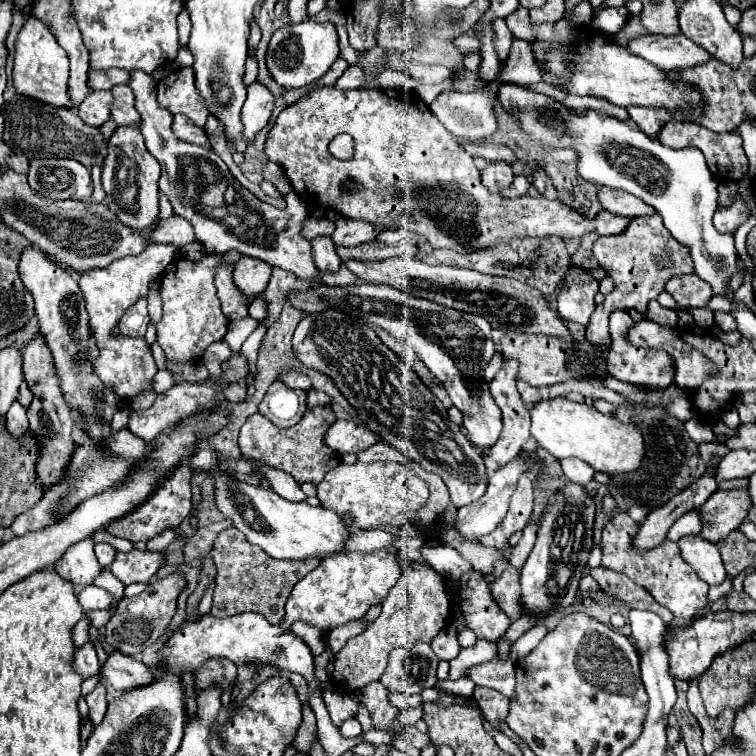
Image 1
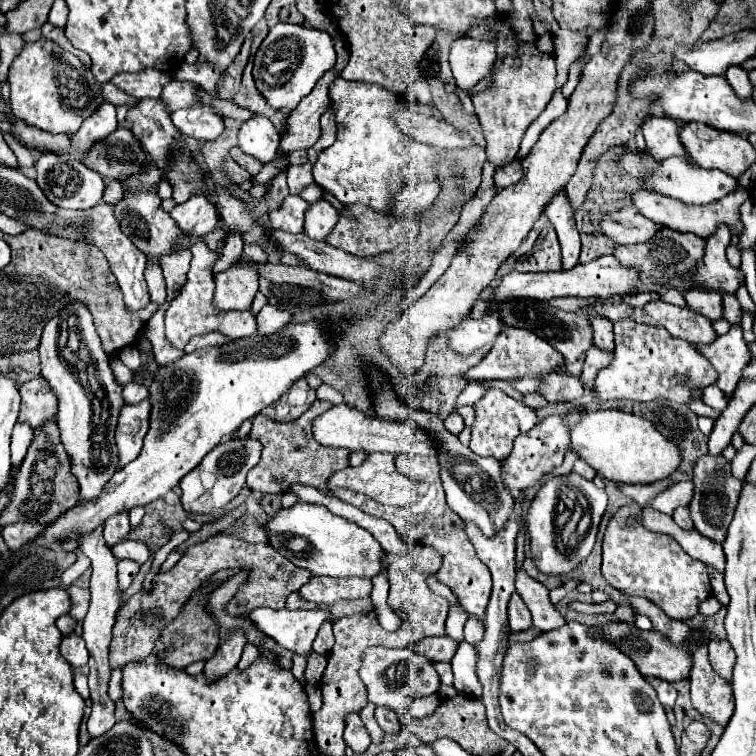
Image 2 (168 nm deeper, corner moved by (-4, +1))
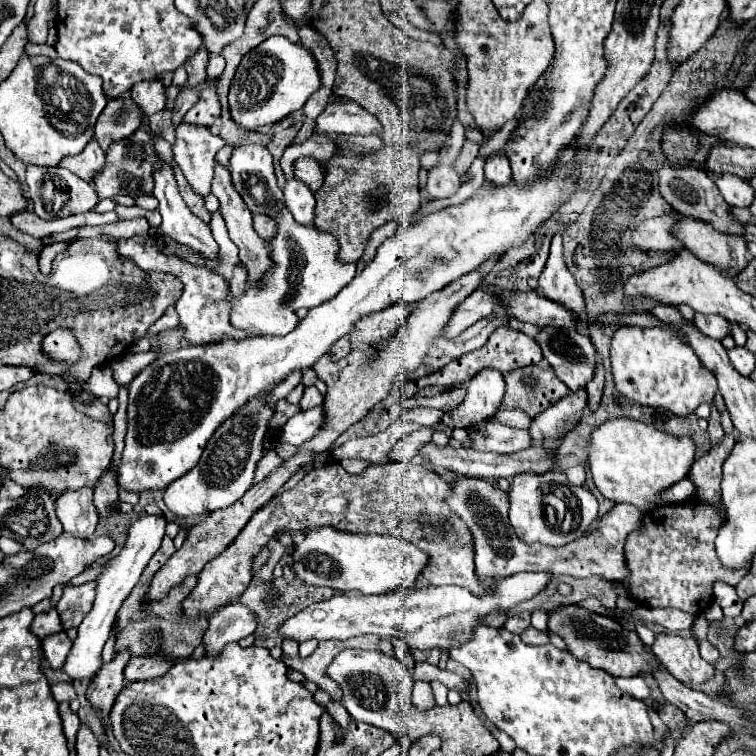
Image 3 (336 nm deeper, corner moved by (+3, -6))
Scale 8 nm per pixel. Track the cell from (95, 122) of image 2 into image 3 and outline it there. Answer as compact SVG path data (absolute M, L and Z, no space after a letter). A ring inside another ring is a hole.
M93 138L93 142L89 142L89 146L85 146L85 150L81 154L77 154L77 158L65 158L65 162L61 162L61 166L71 170L85 182L93 184L95 176L105 168L105 154L97 146L97 140Z

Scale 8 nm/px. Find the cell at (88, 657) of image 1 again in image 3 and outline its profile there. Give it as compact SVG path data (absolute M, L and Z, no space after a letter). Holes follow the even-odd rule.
M57 632L57 634L51 634L51 636L45 636L41 640L43 644L43 652L45 652L45 658L49 662L49 666L53 670L61 670L69 650L71 650L71 640L67 638L65 632Z

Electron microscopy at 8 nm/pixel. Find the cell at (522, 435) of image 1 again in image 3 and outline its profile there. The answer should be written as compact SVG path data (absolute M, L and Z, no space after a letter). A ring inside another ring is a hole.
M485 420L477 424L475 430L469 430L469 436L473 442L473 450L479 452L511 454L531 446L531 438L527 430L515 430L493 420Z

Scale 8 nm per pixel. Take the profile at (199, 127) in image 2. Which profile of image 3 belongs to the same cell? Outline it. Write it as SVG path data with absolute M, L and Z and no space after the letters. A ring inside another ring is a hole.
M207 84L201 94L199 94L199 100L197 104L185 114L183 122L193 122L193 124L201 124L201 126L211 126L221 114L221 104L219 104L219 98L217 98L217 90Z

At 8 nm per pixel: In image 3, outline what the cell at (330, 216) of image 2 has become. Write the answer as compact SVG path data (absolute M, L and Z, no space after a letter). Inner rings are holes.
M291 178L285 182L283 194L285 194L285 204L289 206L291 214L297 218L297 222L313 222L315 196L307 184L303 184L297 178Z

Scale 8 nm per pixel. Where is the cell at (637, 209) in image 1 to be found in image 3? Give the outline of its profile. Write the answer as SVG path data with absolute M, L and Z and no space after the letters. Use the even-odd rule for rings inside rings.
M671 212L677 218L675 234L681 242L703 262L713 264L723 272L739 274L749 264L747 260L747 246L743 236L729 236L713 230L713 226L687 218L679 212Z

